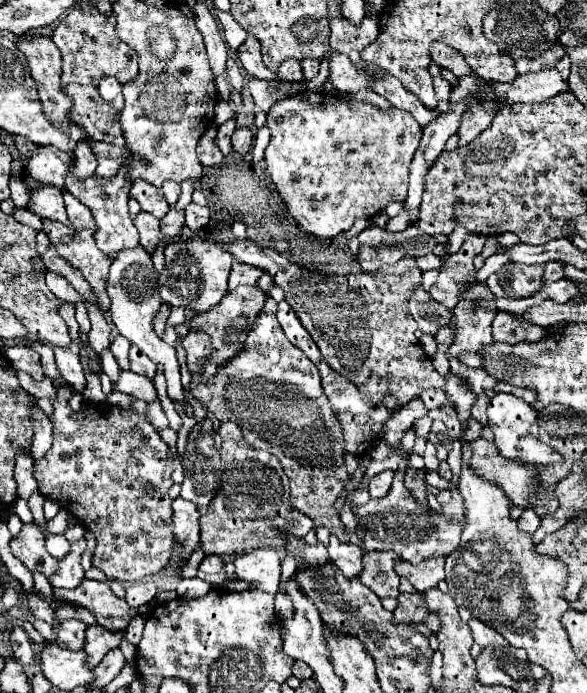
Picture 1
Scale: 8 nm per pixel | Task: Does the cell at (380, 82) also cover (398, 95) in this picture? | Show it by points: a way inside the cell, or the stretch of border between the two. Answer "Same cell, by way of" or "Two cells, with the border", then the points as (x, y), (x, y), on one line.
Same cell, by way of (398, 94)

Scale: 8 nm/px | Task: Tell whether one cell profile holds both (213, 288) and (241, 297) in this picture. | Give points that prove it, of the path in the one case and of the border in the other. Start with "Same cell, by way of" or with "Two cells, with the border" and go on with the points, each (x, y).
Two cells, with the border (193, 313), (210, 311), (211, 309), (213, 309), (213, 307), (215, 307), (215, 305), (218, 305), (221, 302), (221, 299), (228, 293), (228, 291)

